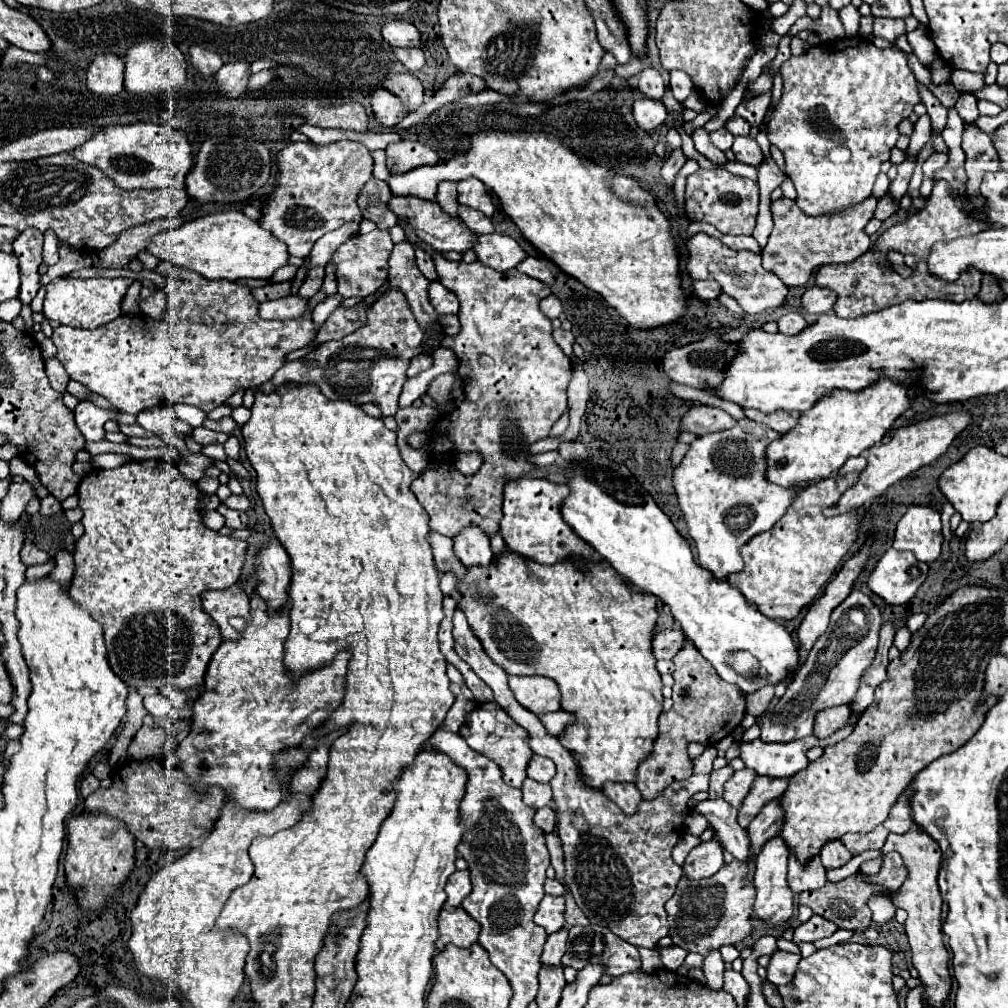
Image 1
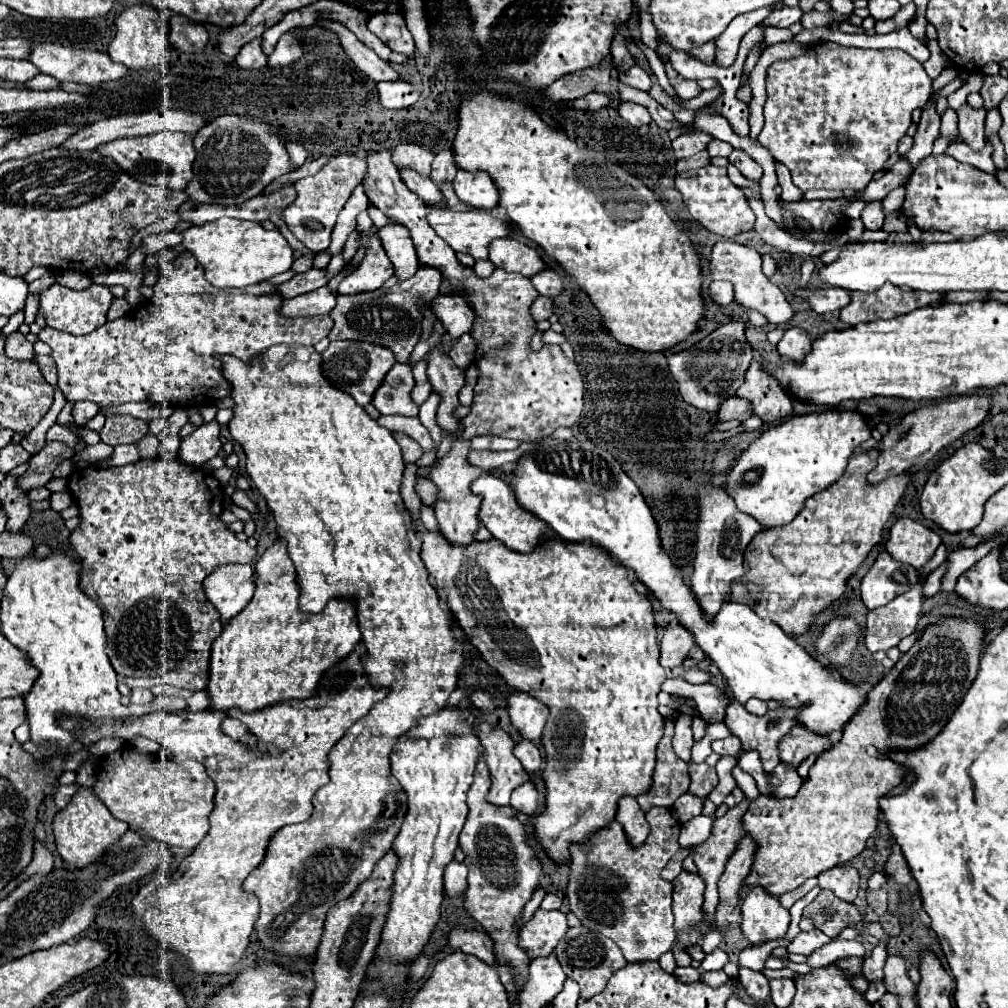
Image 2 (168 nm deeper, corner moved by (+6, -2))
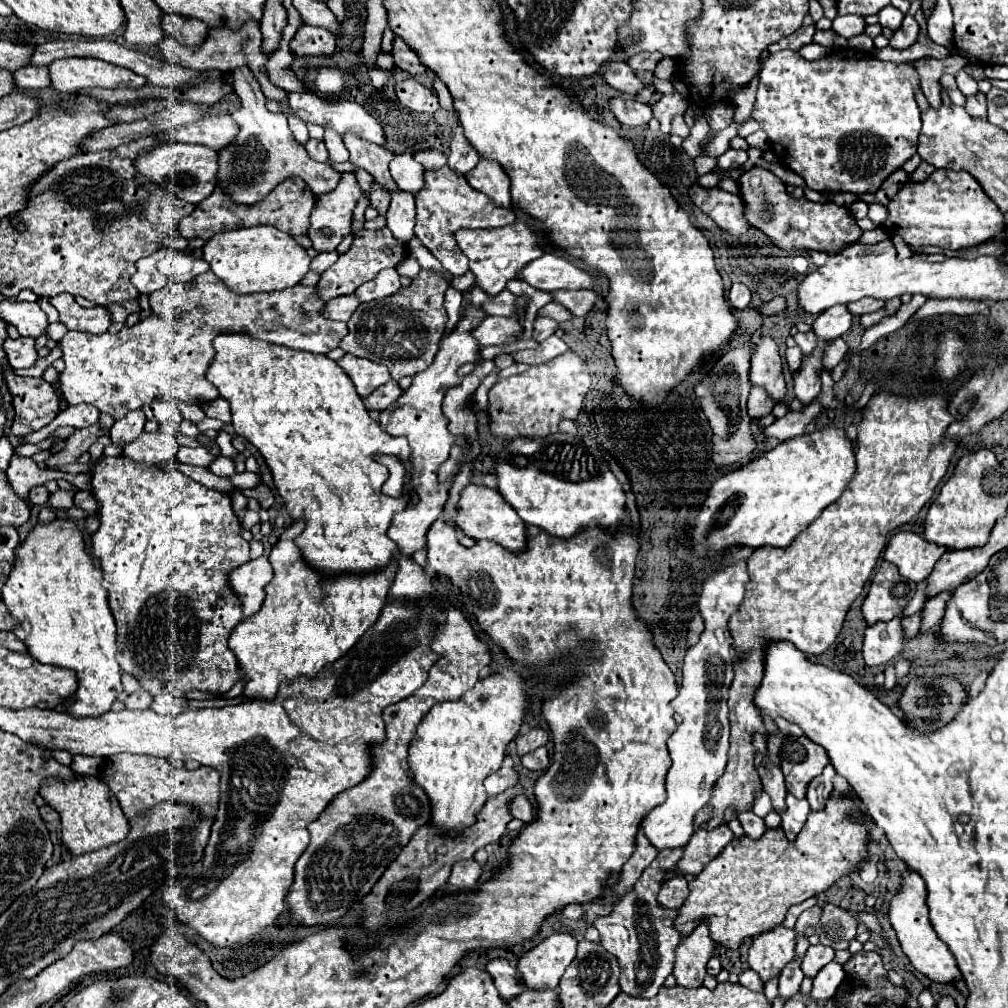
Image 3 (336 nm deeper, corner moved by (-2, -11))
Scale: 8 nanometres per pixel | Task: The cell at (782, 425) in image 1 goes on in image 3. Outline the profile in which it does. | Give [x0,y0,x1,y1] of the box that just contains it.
[750,336,786,402]

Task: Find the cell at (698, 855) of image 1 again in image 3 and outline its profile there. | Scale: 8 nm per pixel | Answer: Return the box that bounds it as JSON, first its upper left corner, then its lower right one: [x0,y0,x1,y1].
[674,924,714,988]

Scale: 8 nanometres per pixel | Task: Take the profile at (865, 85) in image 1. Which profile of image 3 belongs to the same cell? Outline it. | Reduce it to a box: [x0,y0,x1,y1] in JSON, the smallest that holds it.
[752,48,920,194]

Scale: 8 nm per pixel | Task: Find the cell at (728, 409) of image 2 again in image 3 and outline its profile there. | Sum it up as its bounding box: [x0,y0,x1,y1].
[748,386,774,418]

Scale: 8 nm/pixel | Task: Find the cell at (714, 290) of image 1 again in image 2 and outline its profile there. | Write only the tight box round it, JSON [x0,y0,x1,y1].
[708,281,732,305]

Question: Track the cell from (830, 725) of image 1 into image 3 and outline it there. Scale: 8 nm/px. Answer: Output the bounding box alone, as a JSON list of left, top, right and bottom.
[780,738,830,798]

